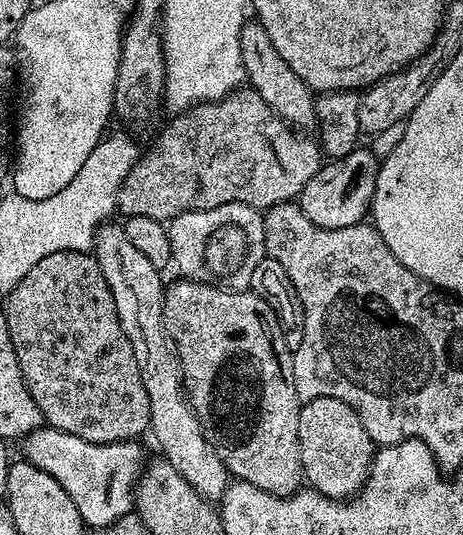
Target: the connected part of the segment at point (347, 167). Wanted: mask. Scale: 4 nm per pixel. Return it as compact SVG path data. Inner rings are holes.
M356 147L349 155L320 164L313 179L305 183L297 198L297 203L301 211L305 211L309 223L317 223L317 227L326 229L360 224L368 216L371 207L373 191L377 187L379 162L380 158L370 148Z

